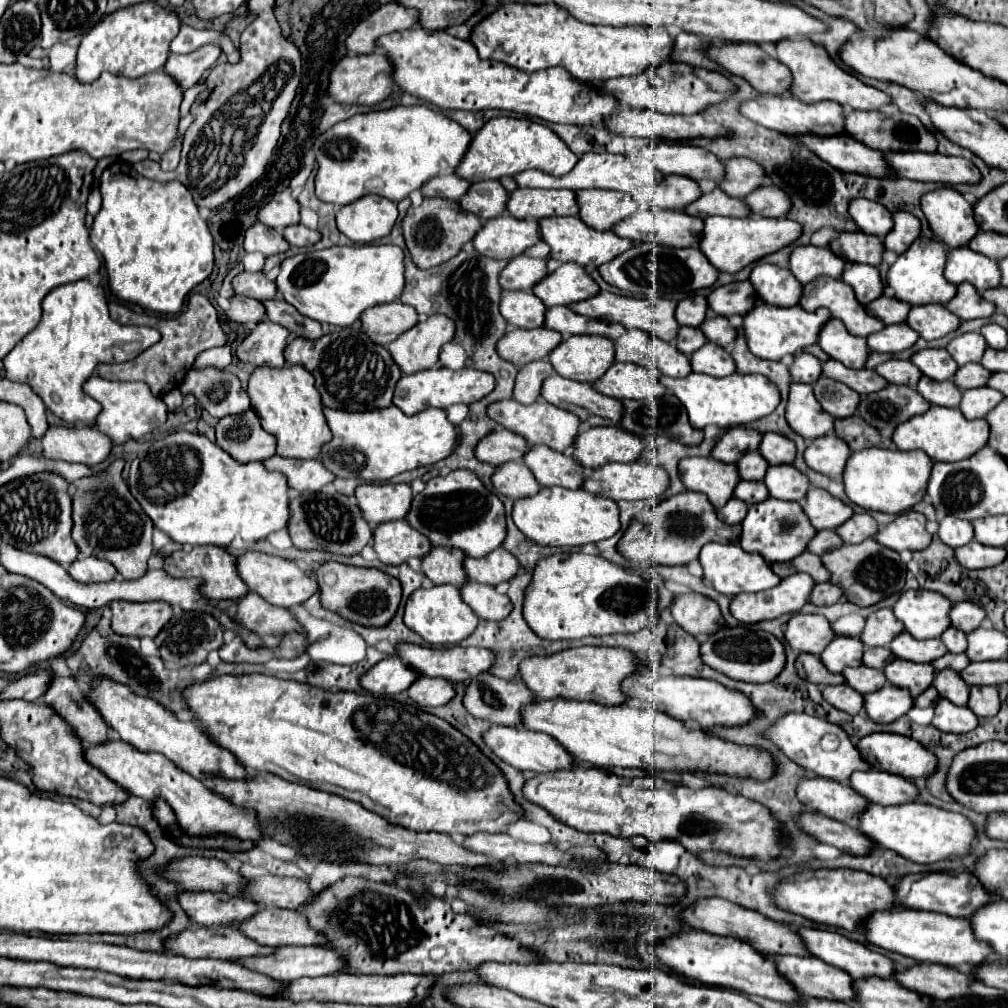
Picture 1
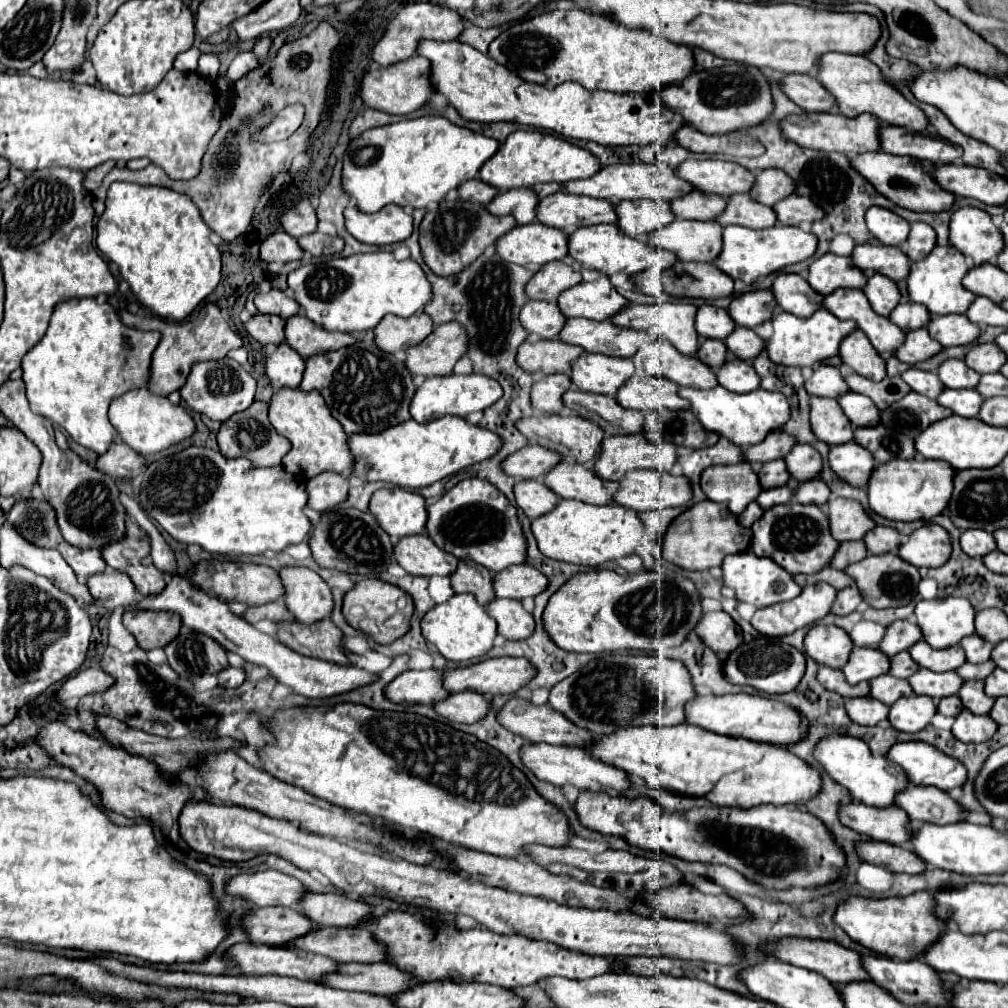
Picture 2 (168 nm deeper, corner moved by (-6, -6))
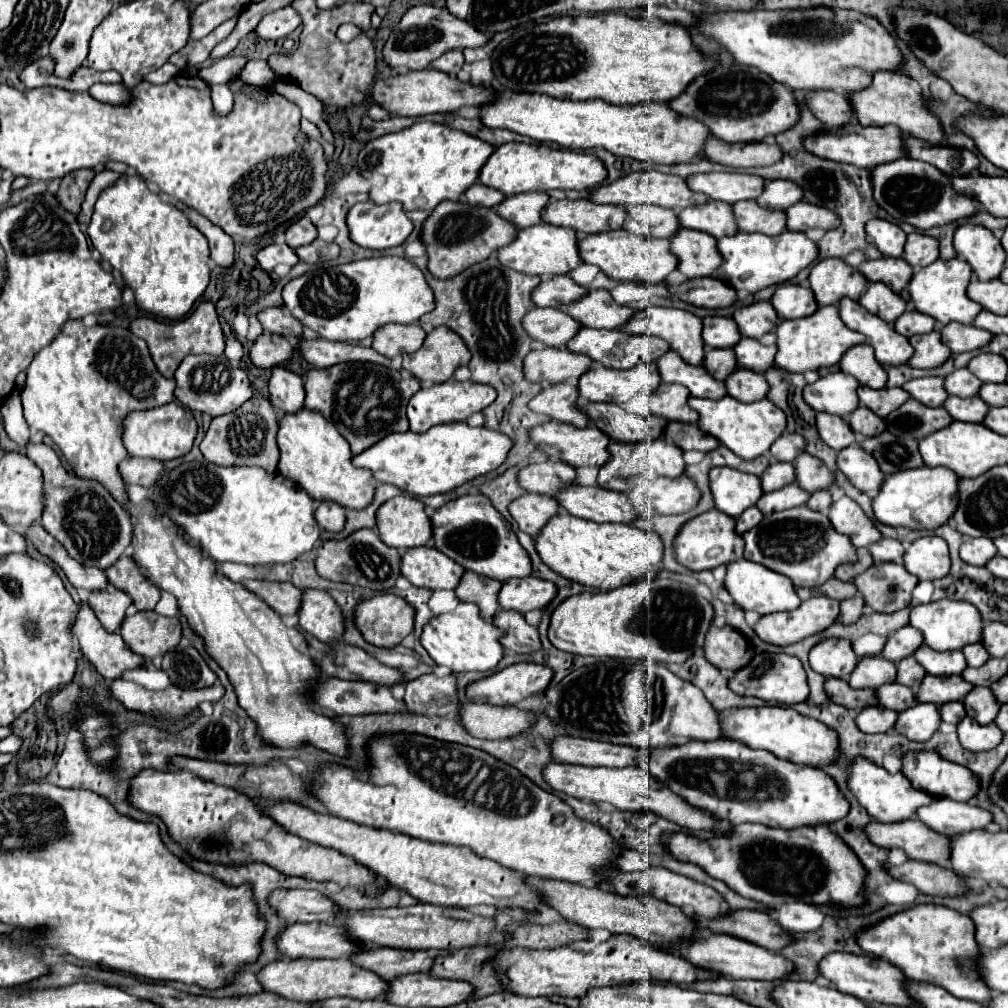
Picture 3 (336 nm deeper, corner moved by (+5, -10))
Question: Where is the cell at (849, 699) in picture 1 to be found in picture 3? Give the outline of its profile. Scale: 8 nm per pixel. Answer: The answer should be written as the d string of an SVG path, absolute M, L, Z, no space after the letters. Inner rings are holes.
M865 708L855 716L855 722L859 726L861 732L867 734L881 734L887 732L891 728L895 728L895 720L897 720L897 712L895 710L887 710L887 708Z

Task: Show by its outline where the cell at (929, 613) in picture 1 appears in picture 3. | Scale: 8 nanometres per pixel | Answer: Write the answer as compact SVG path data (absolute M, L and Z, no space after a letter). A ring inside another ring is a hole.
M939 600L915 606L911 610L911 626L925 634L925 644L933 650L961 650L967 644L981 642L983 620L979 610L969 602L955 602L955 600Z

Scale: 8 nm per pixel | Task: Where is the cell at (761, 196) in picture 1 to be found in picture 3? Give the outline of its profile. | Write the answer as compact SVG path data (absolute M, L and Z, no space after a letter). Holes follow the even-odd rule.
M797 202L795 206L787 208L785 214L787 214L787 230L797 230L797 232L803 232L807 228L831 230L839 226L839 216L835 216L835 212L807 202Z

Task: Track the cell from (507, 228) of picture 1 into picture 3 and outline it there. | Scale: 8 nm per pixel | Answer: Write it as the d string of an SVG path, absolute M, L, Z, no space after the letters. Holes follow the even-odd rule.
M547 222L519 230L517 238L511 244L503 246L497 252L497 256L503 266L513 268L523 274L537 274L537 276L541 276L541 274L551 274L551 276L567 274L569 270L573 270L581 264L579 250L577 250L577 234L571 228L553 226Z

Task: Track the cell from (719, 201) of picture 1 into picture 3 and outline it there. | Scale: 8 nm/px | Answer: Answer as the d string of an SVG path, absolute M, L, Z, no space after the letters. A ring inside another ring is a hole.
M755 200L733 204L733 212L741 232L761 232L767 236L777 236L787 230L785 212L761 208Z

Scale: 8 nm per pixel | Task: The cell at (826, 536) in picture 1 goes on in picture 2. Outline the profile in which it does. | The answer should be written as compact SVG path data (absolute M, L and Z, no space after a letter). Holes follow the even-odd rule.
M862 540L860 542L840 542L838 552L834 554L834 560L830 560L830 566L836 570L842 570L852 562L862 560L862 556L866 556L866 554L868 552L866 552L866 546Z

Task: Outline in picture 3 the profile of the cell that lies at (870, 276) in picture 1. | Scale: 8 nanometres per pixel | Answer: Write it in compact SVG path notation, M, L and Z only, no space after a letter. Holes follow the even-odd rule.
M869 282L867 292L861 296L859 304L889 324L893 324L907 308L907 302L881 282Z

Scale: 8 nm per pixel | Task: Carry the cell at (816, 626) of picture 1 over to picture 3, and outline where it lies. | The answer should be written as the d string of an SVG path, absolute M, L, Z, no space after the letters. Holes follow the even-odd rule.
M827 638L809 652L809 664L815 672L819 672L821 676L835 676L843 680L847 680L855 670L857 660L859 658L853 652L851 642L839 638Z

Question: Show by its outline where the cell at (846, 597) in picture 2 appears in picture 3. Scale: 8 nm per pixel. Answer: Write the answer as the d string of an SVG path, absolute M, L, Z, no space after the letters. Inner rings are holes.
M853 596L849 600L841 602L841 614L839 614L839 622L841 624L855 624L855 620L859 620L863 616L863 608L865 608L865 600L863 596Z

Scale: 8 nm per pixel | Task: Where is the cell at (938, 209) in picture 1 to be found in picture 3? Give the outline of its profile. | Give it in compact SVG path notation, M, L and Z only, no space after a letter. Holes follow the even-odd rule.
M965 224L955 232L955 250L963 256L979 280L995 280L1003 272L1003 262L1007 262L1007 252L1003 250L999 238L983 228Z

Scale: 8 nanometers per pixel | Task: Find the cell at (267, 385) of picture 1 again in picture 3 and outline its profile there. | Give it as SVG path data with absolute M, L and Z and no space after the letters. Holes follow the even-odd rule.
M303 408L297 414L287 414L281 418L277 444L281 450L277 472L295 480L313 500L331 500L349 510L363 510L373 502L375 484L371 484L371 472L359 470L351 464L353 454L347 440L343 440L337 428L319 412L309 412Z

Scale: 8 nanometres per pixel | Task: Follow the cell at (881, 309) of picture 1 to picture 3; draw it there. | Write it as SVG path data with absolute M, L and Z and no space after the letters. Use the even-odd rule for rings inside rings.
M907 310L895 320L895 330L907 338L911 338L915 334L927 334L935 328L937 328L937 320L927 314L921 314L917 310Z

